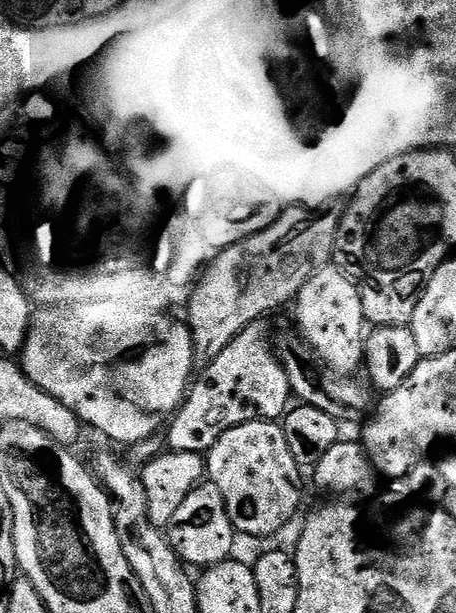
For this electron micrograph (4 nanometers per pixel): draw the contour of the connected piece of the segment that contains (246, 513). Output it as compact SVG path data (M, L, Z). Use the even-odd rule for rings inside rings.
M278 420L229 427L206 451L205 473L210 484L221 491L231 526L242 536L273 536L303 501L301 466L289 452L285 431Z

